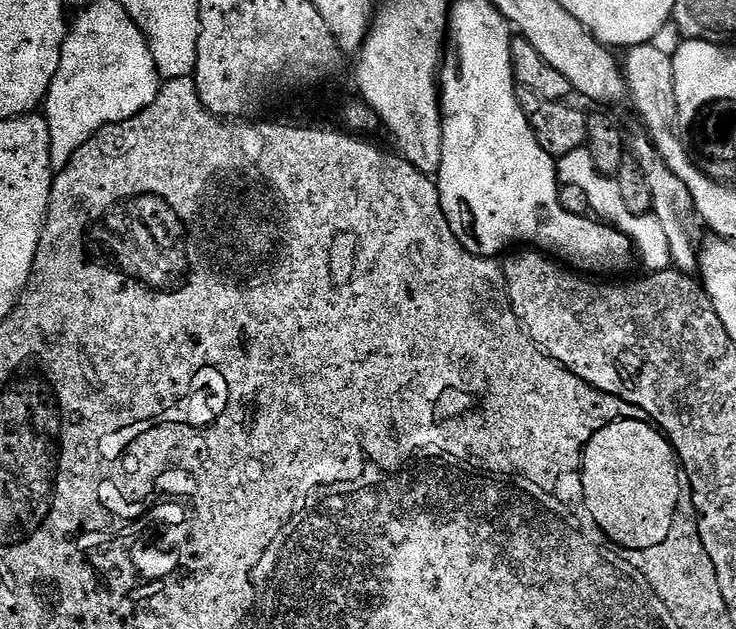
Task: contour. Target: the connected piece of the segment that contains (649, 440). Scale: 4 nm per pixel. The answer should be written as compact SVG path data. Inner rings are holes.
M620 400L620 412L616 412L608 424L600 424L600 428L580 444L580 452L576 452L576 484L580 484L580 504L584 504L588 520L596 524L596 532L604 536L604 544L616 548L616 552L624 552L624 556L640 556L640 552L664 548L668 536L672 536L672 528L676 528L680 508L692 504L688 476L668 437L652 423L646 410L625 400Z

